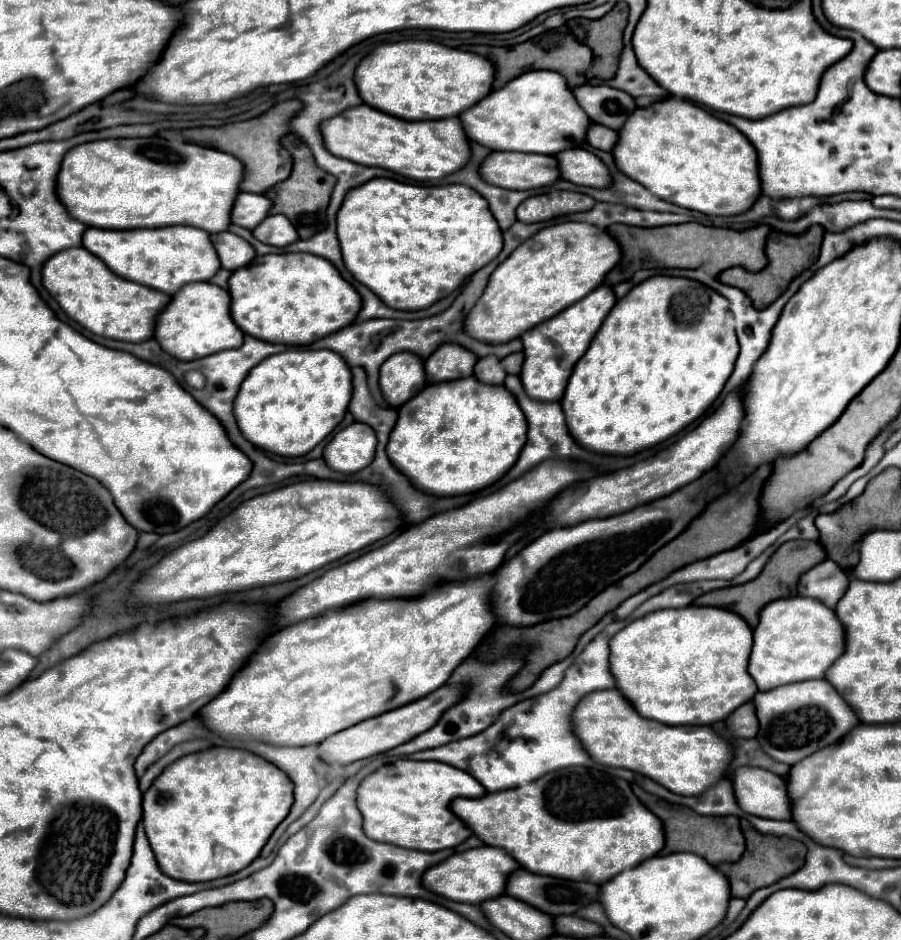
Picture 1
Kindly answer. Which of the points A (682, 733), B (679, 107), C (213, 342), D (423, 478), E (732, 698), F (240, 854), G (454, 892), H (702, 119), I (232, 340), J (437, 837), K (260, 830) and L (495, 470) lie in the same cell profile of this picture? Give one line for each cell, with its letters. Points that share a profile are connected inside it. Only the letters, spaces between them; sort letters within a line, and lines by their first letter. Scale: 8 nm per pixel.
A
B H
C I
D L
E
F K
G
J

